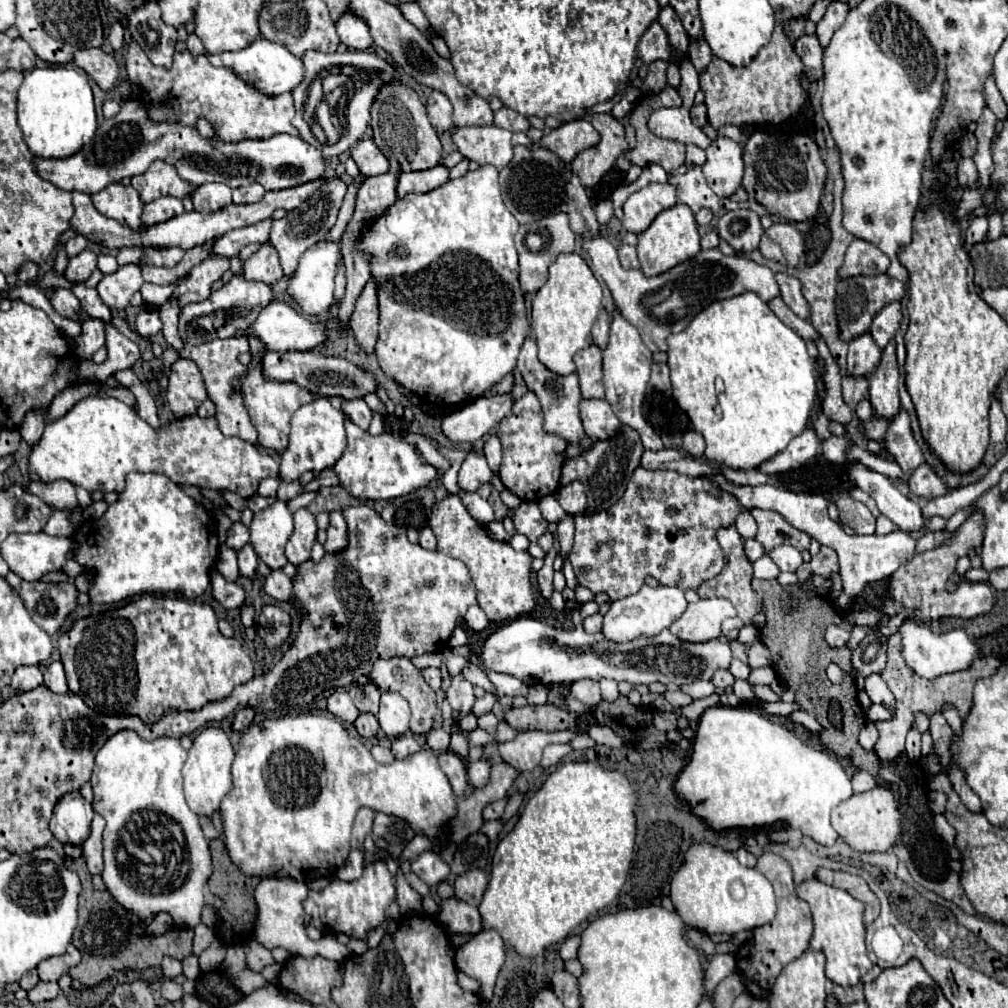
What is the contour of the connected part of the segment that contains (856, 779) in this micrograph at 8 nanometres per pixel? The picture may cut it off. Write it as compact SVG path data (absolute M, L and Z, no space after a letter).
M858 771L852 777L852 787L854 787L854 793L864 793L864 791L870 791L876 787L876 779L866 771Z

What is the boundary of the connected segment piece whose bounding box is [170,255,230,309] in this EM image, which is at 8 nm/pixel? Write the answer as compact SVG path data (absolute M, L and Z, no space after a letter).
M222 255L208 257L200 265L192 267L186 279L176 285L170 299L178 301L180 309L190 303L200 303L202 299L208 299L212 293L212 283L218 281L228 269L230 269L230 263L228 259L222 259Z

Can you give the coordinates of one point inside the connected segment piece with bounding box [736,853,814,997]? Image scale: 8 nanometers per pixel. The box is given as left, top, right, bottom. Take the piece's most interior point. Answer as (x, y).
(787, 936)

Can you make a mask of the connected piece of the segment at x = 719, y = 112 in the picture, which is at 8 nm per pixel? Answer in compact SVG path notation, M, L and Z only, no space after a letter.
M776 23L774 27L770 43L764 45L754 57L754 61L746 67L734 67L714 55L706 71L700 73L700 89L706 95L708 123L714 129L720 129L724 125L746 127L764 123L784 123L800 111L808 97L800 83L802 71L804 63L794 53L794 45L790 43L790 39L786 39L786 33L782 31L780 23Z

